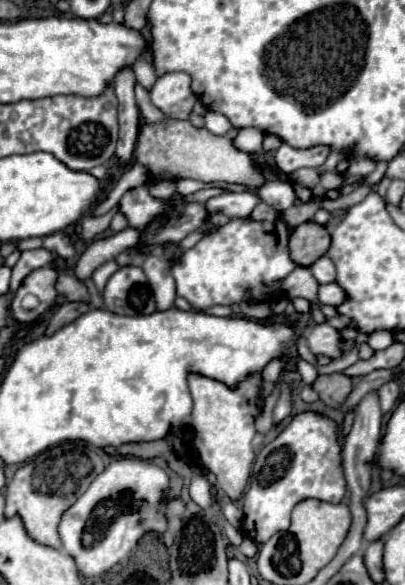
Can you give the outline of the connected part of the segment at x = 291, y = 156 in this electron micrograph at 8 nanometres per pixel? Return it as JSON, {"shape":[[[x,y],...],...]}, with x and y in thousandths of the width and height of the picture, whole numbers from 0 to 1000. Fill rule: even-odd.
{"shape":[[[699,244],[679,265],[674,265],[674,275],[679,275],[679,285],[689,292],[699,292],[704,299],[723,296],[728,289],[743,289],[743,285],[793,285],[812,265],[812,251],[773,251],[773,255],[723,255],[714,251],[709,244]]]}

